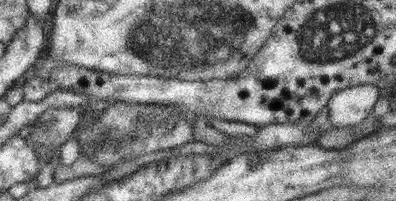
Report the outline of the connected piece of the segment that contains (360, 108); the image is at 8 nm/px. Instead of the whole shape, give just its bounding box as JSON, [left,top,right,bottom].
[327,84,379,128]

